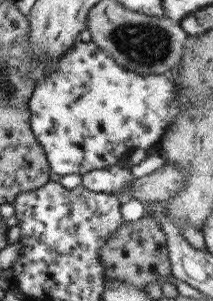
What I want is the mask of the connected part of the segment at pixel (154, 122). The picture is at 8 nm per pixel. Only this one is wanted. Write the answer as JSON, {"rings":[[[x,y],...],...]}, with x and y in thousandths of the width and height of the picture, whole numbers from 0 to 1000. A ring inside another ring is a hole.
{"rings":[[[357,130],[249,216],[244,243],[174,269],[131,329],[141,429],[197,488],[244,575],[385,581],[437,561],[493,558],[592,528],[638,495],[690,498],[737,482],[779,422],[845,369],[836,302],[798,249],[653,249],[577,229],[441,143]]]}

